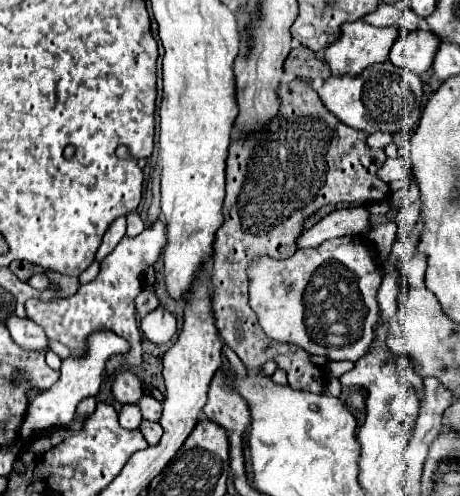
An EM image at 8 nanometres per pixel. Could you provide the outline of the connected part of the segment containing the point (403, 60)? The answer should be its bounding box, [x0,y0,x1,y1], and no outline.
[389,28,441,74]

